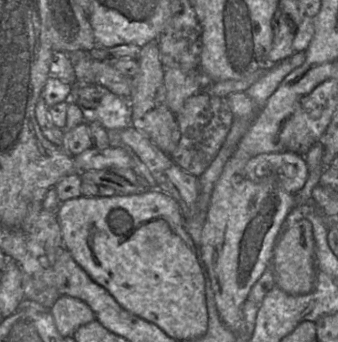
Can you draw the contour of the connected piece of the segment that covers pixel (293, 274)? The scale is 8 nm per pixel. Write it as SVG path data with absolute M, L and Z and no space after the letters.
M301 219L287 228L277 241L270 264L274 282L291 295L303 295L312 291L316 280L315 242L313 227L309 220Z

